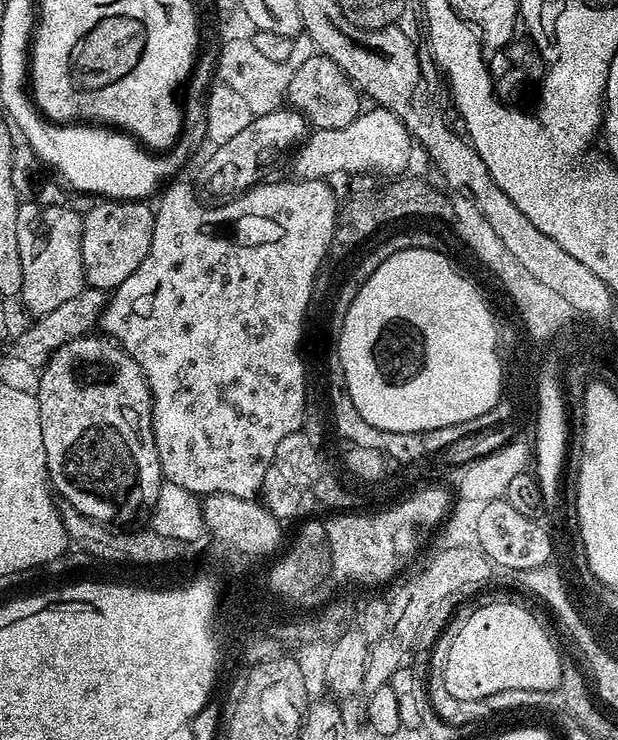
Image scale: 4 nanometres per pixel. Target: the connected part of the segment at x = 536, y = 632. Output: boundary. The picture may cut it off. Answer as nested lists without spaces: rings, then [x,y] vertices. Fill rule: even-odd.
[[[484,604],[481,608],[476,608],[464,620],[464,625],[457,630],[456,636],[450,639],[450,654],[446,654],[446,690],[450,690],[450,694],[459,700],[485,700],[488,695],[498,694],[504,690],[524,690],[524,691],[553,691],[559,686],[562,678],[562,666],[560,665],[561,649],[556,649],[554,641],[548,637],[548,632],[523,608],[520,604]]]

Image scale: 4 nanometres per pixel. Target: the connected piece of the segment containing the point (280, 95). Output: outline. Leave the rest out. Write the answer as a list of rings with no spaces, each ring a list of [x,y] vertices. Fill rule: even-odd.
[[[307,34],[295,37],[292,44],[293,49],[285,61],[273,62],[252,45],[251,39],[228,40],[224,45],[221,43],[216,58],[216,76],[219,83],[236,91],[245,100],[246,106],[250,106],[253,117],[277,111],[285,103],[294,70],[298,70],[298,66],[302,66],[302,62],[306,62],[306,58],[314,54],[312,39]]]

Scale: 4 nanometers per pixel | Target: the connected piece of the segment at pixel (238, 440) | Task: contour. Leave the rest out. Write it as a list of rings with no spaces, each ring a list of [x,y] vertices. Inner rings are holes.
[[[291,179],[257,183],[255,188],[248,189],[241,196],[211,206],[202,203],[191,183],[169,183],[159,193],[160,205],[154,208],[154,238],[146,258],[142,258],[138,270],[134,270],[134,274],[130,274],[130,278],[126,278],[126,282],[119,284],[107,297],[104,315],[98,323],[111,339],[128,351],[130,358],[134,358],[148,383],[152,395],[152,433],[165,481],[182,486],[182,490],[190,490],[200,498],[214,494],[234,494],[247,500],[259,497],[262,478],[266,478],[266,470],[276,458],[277,441],[300,423],[301,371],[294,351],[312,274],[328,243],[329,232],[334,230],[332,206],[336,192],[328,189],[324,180]]]

